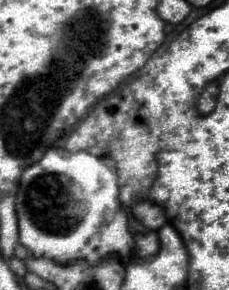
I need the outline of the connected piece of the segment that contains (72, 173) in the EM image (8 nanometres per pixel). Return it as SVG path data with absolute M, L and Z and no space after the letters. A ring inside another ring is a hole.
M48 148L36 164L28 166L22 172L20 188L16 196L16 210L20 222L20 244L36 258L56 258L56 262L76 262L76 258L84 258L84 262L100 262L100 258L108 258L108 254L120 254L122 262L128 262L128 256L148 258L154 256L160 248L158 232L134 234L130 232L128 214L122 208L118 198L118 178L112 162L108 158L94 156L90 152L68 152L62 148Z

